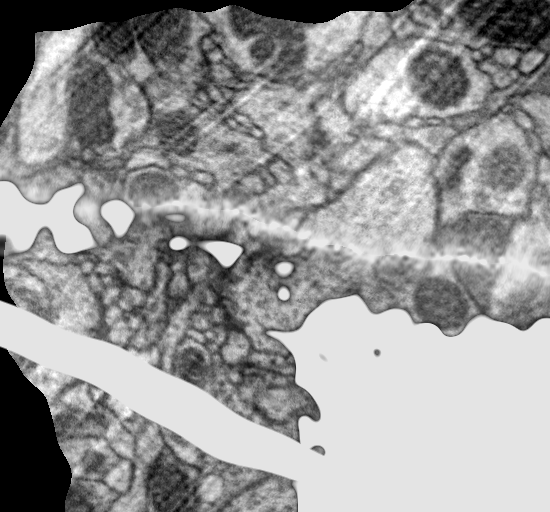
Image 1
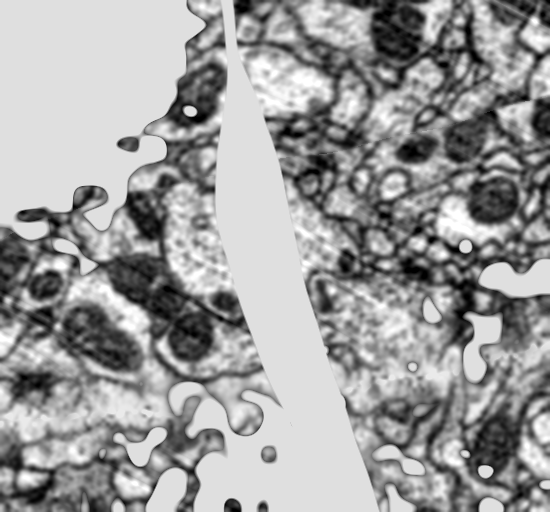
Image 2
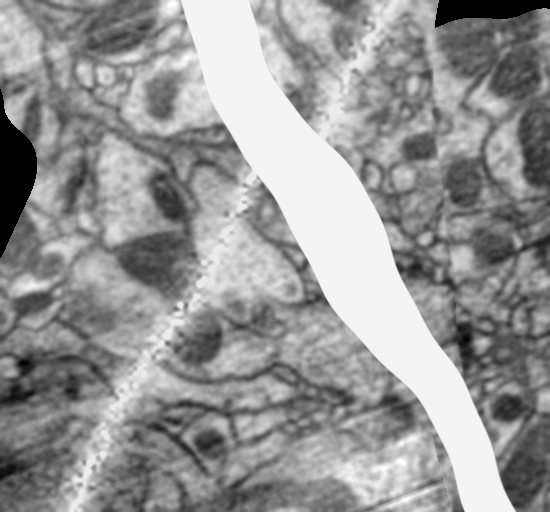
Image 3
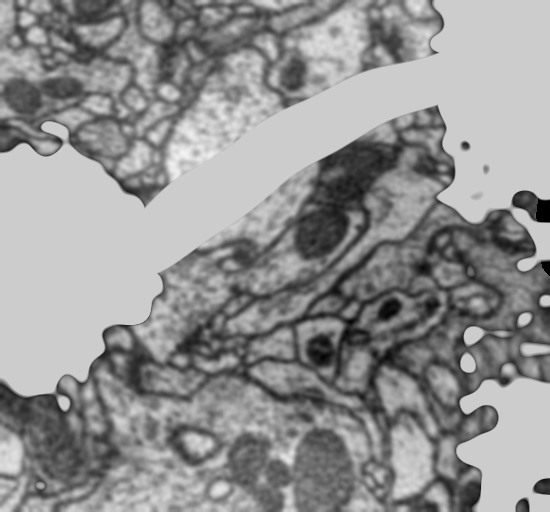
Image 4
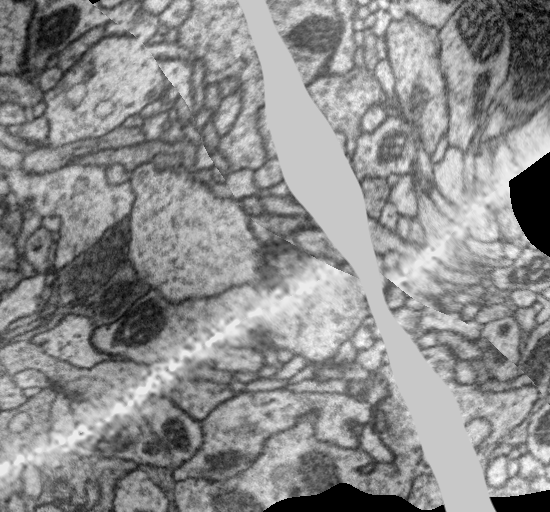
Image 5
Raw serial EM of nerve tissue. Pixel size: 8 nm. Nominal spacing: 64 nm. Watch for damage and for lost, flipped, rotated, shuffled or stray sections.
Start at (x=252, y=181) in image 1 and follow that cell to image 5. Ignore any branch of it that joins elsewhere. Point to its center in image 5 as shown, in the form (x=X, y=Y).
(x=375, y=115)

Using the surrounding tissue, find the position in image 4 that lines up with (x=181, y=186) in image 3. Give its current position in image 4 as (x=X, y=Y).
(x=277, y=61)

